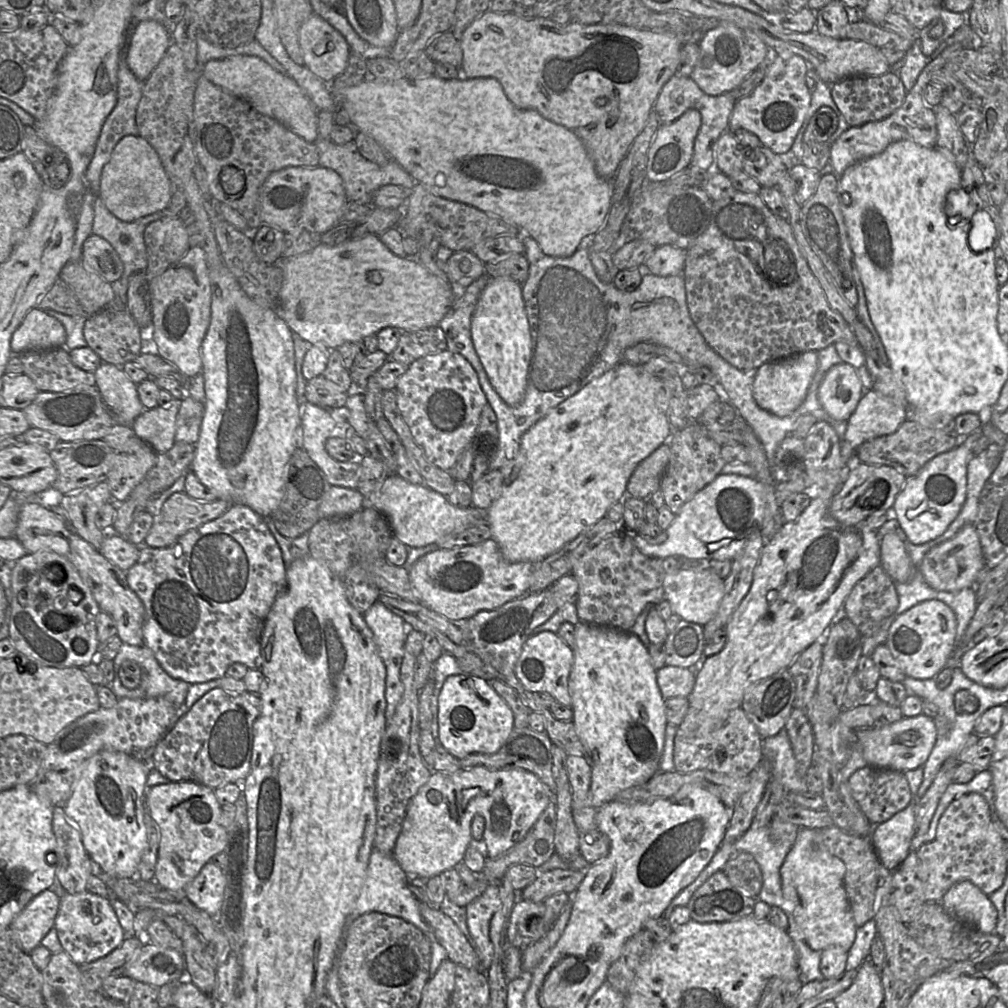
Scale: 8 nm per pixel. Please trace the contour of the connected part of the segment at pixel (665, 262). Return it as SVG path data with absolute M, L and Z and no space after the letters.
M661 245L646 259L643 269L657 276L682 275L686 260L686 250Z

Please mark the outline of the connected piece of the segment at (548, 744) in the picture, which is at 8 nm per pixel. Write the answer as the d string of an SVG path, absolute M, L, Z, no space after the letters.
M530 727L523 729L514 728L501 748L493 754L472 753L459 759L462 768L472 768L481 766L490 770L504 770L512 768L522 768L535 774L544 784L546 784L554 799L556 783L552 774L552 741L547 733L536 732Z

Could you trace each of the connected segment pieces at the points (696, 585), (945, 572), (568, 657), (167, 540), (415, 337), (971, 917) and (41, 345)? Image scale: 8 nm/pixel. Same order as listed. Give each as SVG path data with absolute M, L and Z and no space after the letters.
M710 568L703 570L682 569L674 574L664 574L663 588L674 614L681 620L704 626L717 613L724 595L724 579Z
M966 524L952 538L931 548L925 554L919 571L931 588L938 591L959 591L969 587L973 589L979 572L985 566L976 526Z
M541 631L532 634L525 641L514 671L522 685L530 692L549 693L558 703L571 708L568 681L573 662L573 650L557 633Z
M186 492L174 493L165 501L160 512L153 516L153 524L144 545L169 547L188 531L223 515L231 505L227 500L201 502Z
M434 326L412 332L404 332L390 358L406 365L416 359L447 349L441 327Z
M964 880L952 885L940 905L950 916L982 933L989 934L995 930L996 908L989 897L970 881Z
M34 307L14 331L10 348L13 355L17 355L28 350L64 347L65 342L64 326L39 307Z

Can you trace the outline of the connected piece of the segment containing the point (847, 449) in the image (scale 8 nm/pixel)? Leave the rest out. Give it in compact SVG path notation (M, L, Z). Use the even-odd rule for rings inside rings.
M873 389L866 391L848 419L844 438L840 440L841 457L844 463L853 465L858 461L856 451L860 445L874 438L894 433L907 419L909 419L909 409L907 407L895 404L892 399Z

